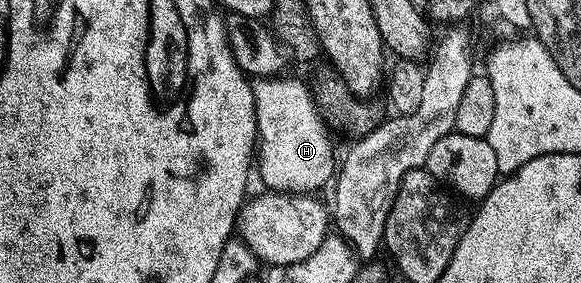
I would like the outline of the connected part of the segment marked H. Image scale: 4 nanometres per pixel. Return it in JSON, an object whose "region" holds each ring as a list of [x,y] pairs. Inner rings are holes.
{"region":[[[259,77],[252,82],[257,132],[257,175],[263,178],[264,188],[275,193],[315,193],[318,187],[332,182],[337,171],[337,155],[331,144],[333,138],[314,98],[312,90],[299,79]]]}

